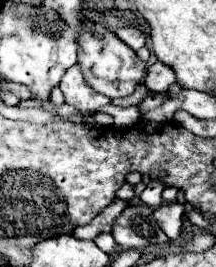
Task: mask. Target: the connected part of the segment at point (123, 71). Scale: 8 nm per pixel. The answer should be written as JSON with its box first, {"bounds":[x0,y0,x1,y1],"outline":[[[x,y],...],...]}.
{"bounds":[77,19,145,97],"outline":[[[85,19],[83,29],[77,35],[77,45],[79,45],[79,59],[77,65],[85,77],[85,83],[105,95],[105,97],[127,97],[135,91],[135,87],[143,81],[145,77],[145,63],[135,55],[131,47],[127,47],[115,33],[111,33],[105,25],[101,23],[91,23]]]}

